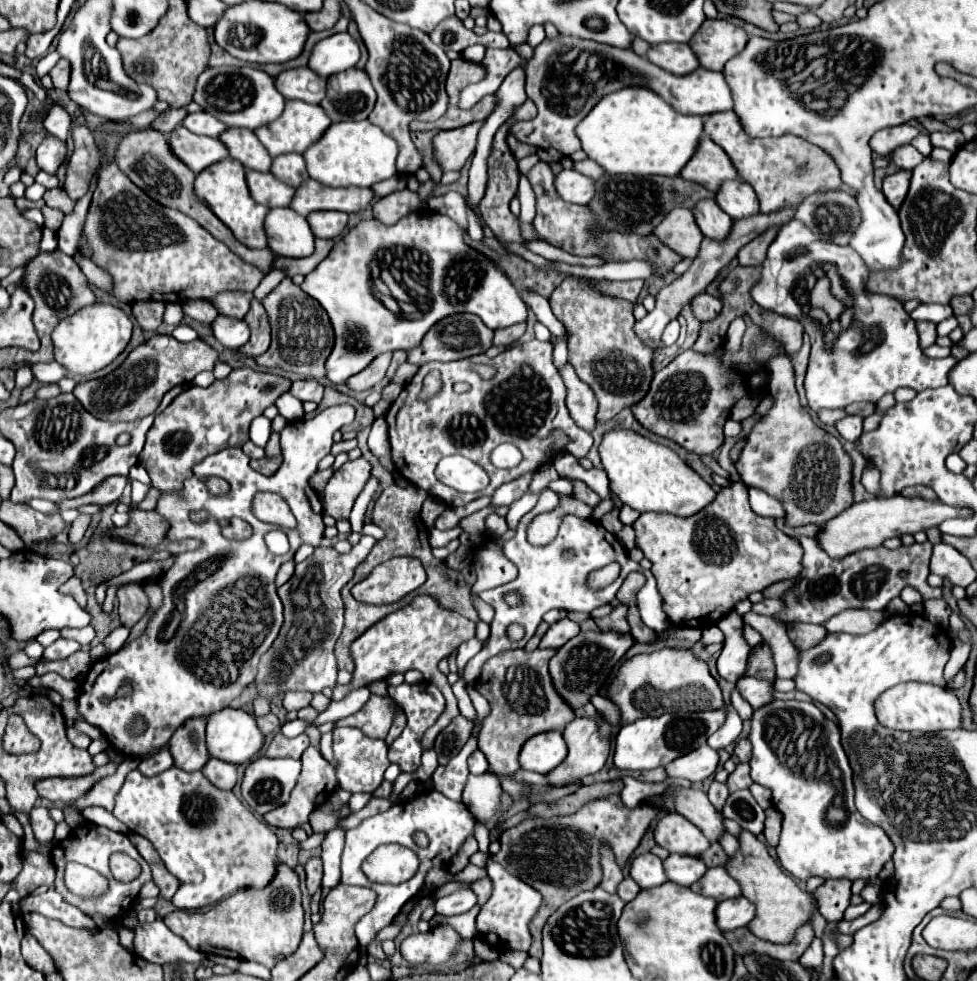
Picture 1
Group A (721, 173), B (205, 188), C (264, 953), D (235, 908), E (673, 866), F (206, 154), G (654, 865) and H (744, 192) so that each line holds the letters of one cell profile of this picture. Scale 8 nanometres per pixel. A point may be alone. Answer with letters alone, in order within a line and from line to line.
A
B
C D
E
F
G
H

